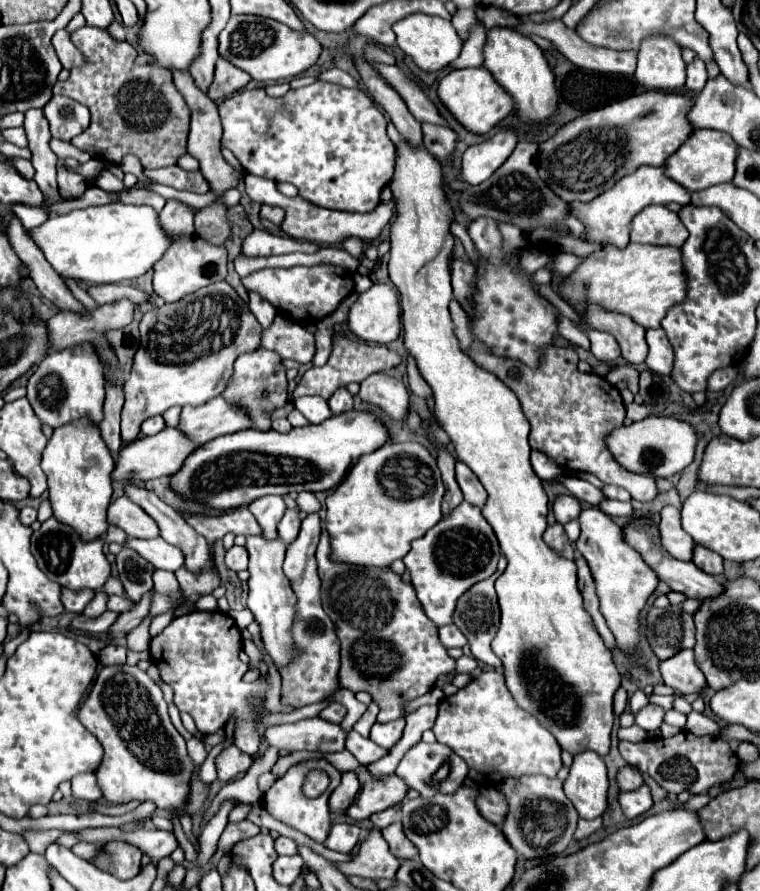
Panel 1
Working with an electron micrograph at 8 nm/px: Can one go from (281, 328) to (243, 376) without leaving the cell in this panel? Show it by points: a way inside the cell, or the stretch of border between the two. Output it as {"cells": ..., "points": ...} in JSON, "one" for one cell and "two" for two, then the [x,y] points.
{"cells":"two","points":[[261,348],[268,349],[268,351],[273,351],[274,353],[277,353],[283,360]]}

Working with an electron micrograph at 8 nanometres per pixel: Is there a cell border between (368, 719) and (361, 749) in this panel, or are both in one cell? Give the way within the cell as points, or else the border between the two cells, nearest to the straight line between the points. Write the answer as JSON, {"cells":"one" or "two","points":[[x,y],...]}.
{"cells":"two","points":[[353,730],[356,730],[360,735],[362,735],[362,737],[369,738]]}

